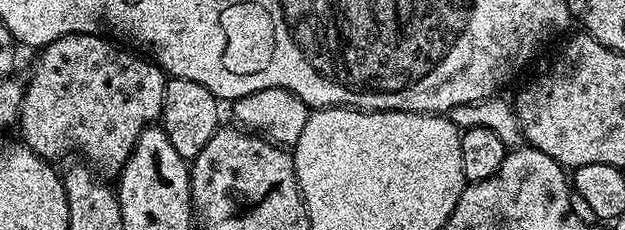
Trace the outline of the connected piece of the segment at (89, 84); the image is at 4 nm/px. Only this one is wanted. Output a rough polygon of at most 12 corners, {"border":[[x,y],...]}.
{"border":[[58,38],[24,84],[19,139],[119,177],[161,119],[164,69]]}

